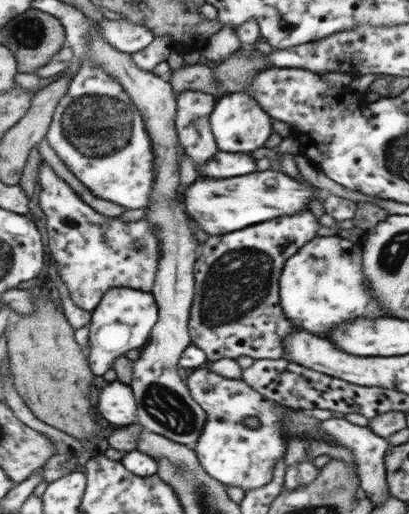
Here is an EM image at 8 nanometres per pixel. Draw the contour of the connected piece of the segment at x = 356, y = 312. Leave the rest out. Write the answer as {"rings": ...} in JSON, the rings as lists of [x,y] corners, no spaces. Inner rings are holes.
{"rings":[[[338,234],[313,237],[291,258],[284,261],[279,278],[279,298],[283,313],[299,330],[305,329],[325,338],[331,328],[357,317],[385,317],[387,310],[373,298],[366,286],[361,268],[363,254],[360,243],[353,243]]]}

